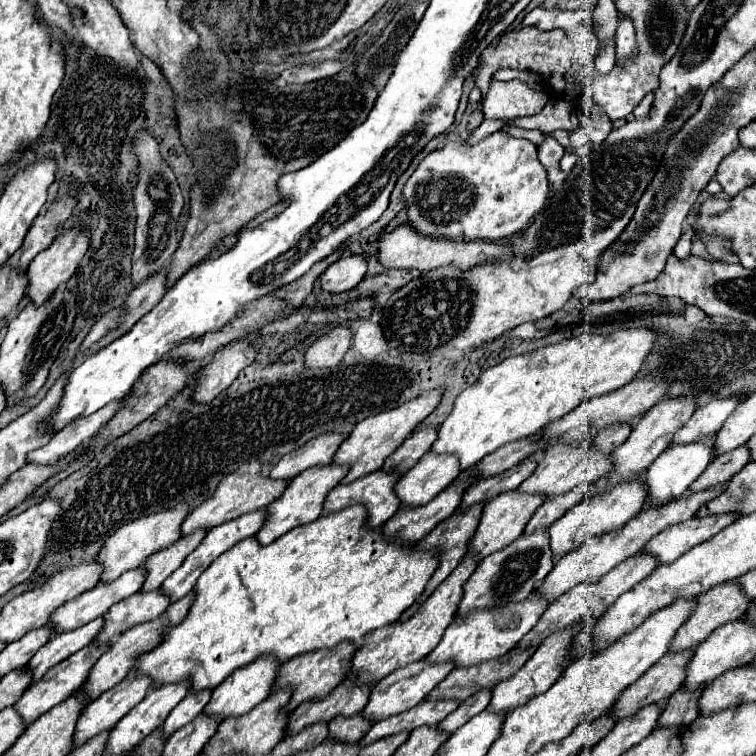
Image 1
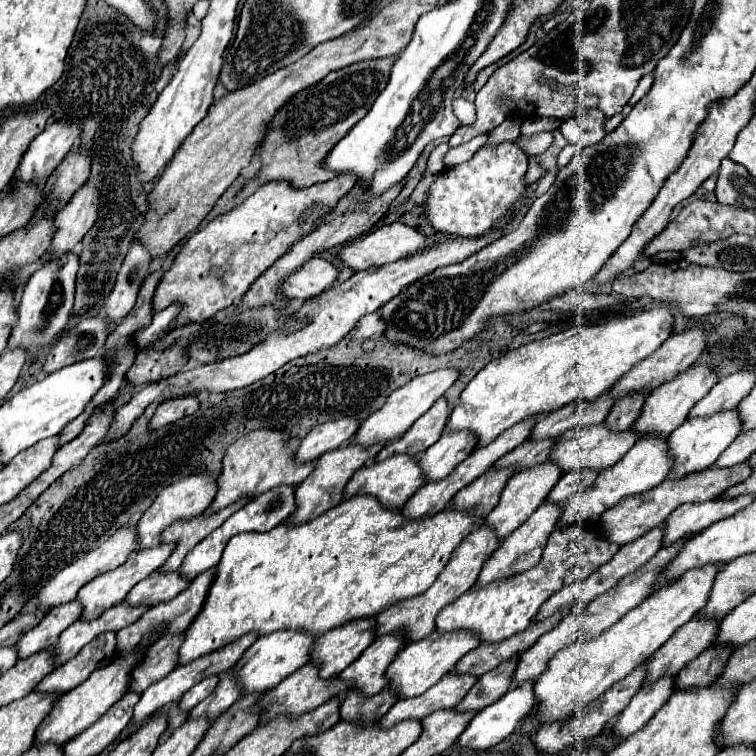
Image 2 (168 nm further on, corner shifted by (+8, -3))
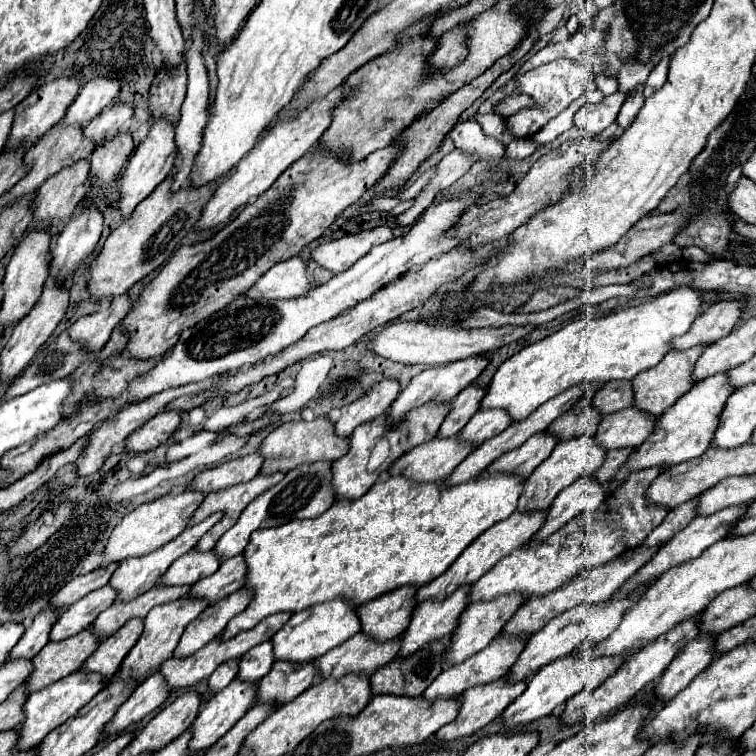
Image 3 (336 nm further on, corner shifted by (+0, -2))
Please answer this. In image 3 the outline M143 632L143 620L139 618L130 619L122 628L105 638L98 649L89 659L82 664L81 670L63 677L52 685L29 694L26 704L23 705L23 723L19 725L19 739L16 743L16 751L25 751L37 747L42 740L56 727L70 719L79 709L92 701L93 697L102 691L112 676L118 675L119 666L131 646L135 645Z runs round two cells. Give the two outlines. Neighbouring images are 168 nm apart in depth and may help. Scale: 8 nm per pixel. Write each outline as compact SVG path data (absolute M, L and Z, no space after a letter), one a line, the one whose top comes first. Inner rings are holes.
M130 619L100 643L93 655L82 664L81 670L101 673L109 678L118 675L119 666L122 666L131 646L135 645L142 632L143 620Z
M79 670L63 677L52 685L29 694L26 704L23 705L23 723L19 725L19 739L16 751L25 751L37 747L42 740L56 727L70 719L79 709L92 701L93 697L102 691L110 678L101 673Z

